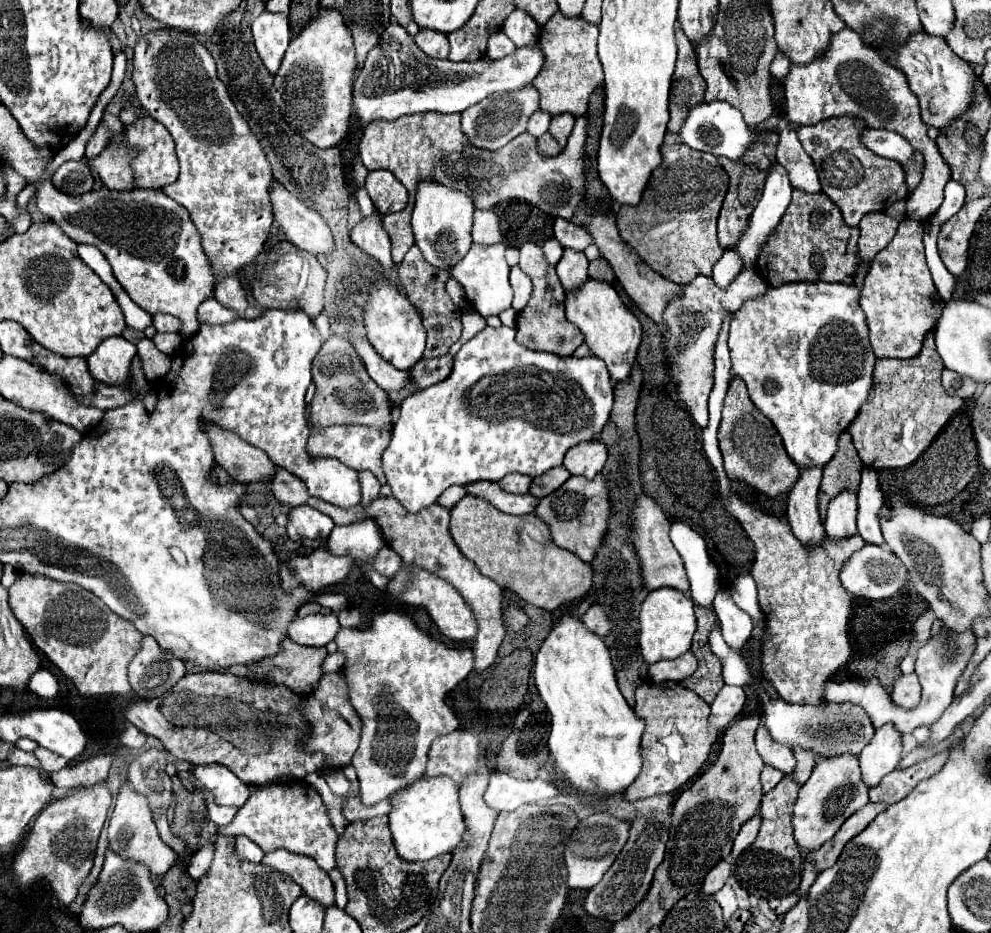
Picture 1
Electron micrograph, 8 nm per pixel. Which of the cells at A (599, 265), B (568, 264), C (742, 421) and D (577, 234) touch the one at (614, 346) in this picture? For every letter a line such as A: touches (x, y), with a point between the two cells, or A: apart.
A: touches (600, 280)
B: touches (578, 287)
C: apart
D: apart

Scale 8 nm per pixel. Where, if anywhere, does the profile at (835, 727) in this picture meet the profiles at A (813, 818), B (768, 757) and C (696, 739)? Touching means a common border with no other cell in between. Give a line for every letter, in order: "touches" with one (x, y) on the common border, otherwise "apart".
A: touches (838, 755)
B: touches (774, 738)
C: apart

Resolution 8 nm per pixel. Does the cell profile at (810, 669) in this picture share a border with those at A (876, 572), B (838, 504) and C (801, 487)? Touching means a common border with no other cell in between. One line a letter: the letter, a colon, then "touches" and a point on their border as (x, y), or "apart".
A: touches (842, 568)
B: touches (841, 538)
C: touches (798, 539)

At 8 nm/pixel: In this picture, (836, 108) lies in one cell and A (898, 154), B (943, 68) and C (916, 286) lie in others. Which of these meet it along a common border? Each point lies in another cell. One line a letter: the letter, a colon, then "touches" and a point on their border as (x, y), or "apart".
A: touches (894, 132)
B: touches (907, 83)
C: touches (915, 219)

